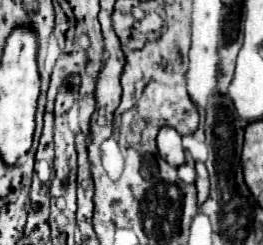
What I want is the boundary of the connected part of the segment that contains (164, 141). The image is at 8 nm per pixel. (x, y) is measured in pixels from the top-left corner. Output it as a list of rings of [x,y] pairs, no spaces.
[[[169,126],[161,128],[157,136],[157,146],[163,160],[173,168],[179,168],[185,164],[185,148],[181,144],[181,134],[175,128],[169,128]]]

